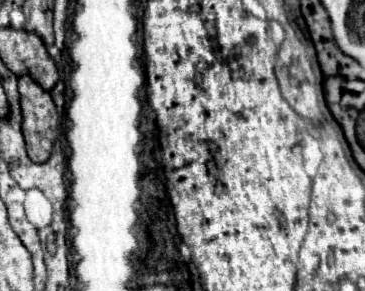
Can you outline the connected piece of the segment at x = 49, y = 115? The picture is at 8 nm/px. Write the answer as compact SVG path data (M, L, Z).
M29 75L19 77L23 135L31 161L43 163L49 159L53 141L60 134L60 115L51 95L41 89Z

